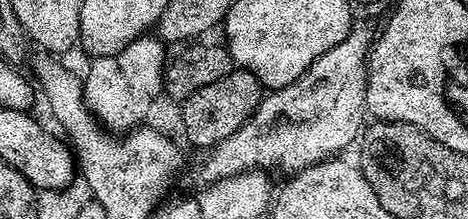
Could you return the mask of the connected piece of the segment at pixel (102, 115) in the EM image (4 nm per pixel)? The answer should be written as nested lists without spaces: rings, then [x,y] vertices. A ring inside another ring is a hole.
[[[151,34],[140,36],[116,55],[102,55],[91,60],[88,72],[83,72],[84,104],[109,132],[127,133],[139,128],[152,111],[156,98],[161,98],[164,86],[166,44]]]

